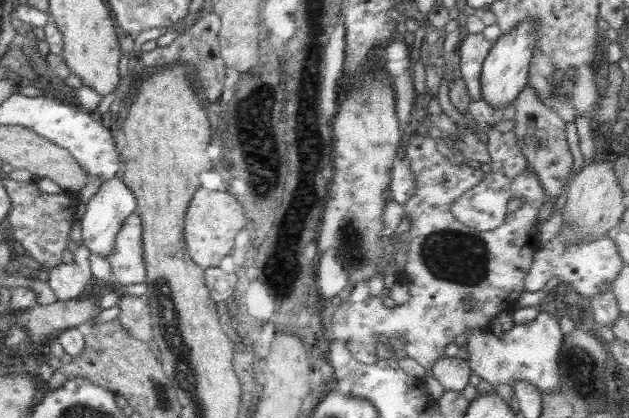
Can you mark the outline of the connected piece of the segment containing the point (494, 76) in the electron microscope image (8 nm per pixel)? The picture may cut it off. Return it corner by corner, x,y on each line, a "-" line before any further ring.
530,20
523,21
512,33
502,35
493,42
492,49
484,60
480,76
481,100
495,111
503,110
527,88
529,65
536,45
537,25

